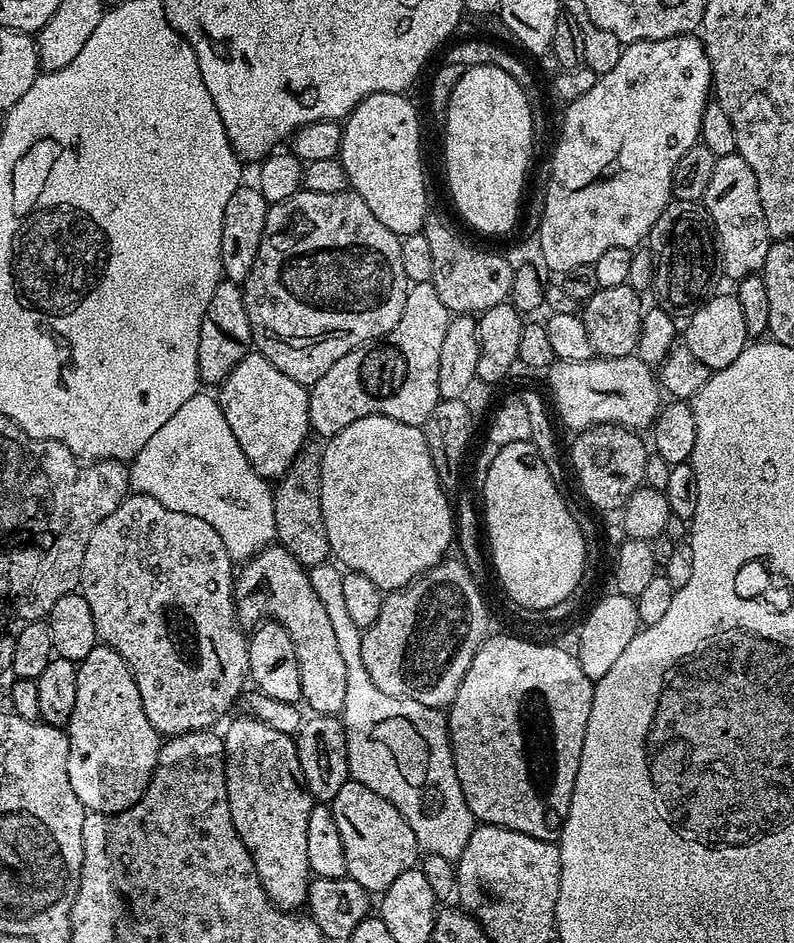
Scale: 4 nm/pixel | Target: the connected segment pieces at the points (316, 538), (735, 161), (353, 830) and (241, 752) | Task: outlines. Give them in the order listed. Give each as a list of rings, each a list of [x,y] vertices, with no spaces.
[[[305,450],[297,456],[292,467],[275,485],[272,501],[274,502],[276,540],[280,547],[294,554],[296,561],[309,570],[319,564],[329,563],[330,542],[326,538],[326,526],[322,518],[322,502],[320,501],[319,451]]]
[[[739,154],[716,157],[714,175],[710,178],[702,206],[712,219],[719,271],[723,275],[725,272],[732,282],[759,273],[764,267],[770,237],[766,214],[762,214],[762,198],[758,198],[758,178],[754,178],[754,170],[746,166],[746,158]]]
[[[349,778],[330,801],[330,807],[334,822],[338,822],[338,834],[342,834],[342,850],[346,850],[347,879],[358,882],[369,894],[383,894],[398,874],[417,867],[414,830],[410,830],[395,806],[370,790],[370,786]]]
[[[247,714],[241,716],[241,720],[234,721],[228,733],[222,736],[230,818],[234,822],[234,830],[238,830],[246,850],[252,856],[258,878],[272,903],[285,910],[300,910],[308,903],[308,885],[313,879],[310,862],[306,859],[306,826],[310,823],[314,799],[299,765],[295,739],[266,726],[260,720],[253,720]]]

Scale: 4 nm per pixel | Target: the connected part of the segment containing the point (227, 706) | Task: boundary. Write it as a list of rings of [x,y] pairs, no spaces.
[[[129,494],[124,497],[124,501],[114,510],[114,514],[106,514],[106,518],[102,518],[102,522],[98,522],[98,526],[94,526],[94,534],[90,534],[90,542],[86,542],[86,558],[82,562],[82,570],[80,571],[79,593],[86,598],[87,604],[90,606],[90,614],[94,614],[94,630],[96,631],[99,643],[106,644],[115,650],[119,656],[124,659],[126,666],[130,670],[130,674],[134,678],[134,682],[138,686],[138,694],[142,698],[142,710],[146,710],[146,718],[150,718],[150,726],[154,726],[154,730],[160,733],[161,737],[181,736],[187,732],[202,732],[213,727],[219,716],[224,716],[232,708],[232,703],[237,703],[241,694],[245,691],[248,675],[248,642],[245,633],[239,624],[236,623],[236,607],[232,601],[232,582],[234,579],[234,561],[230,558],[230,554],[226,554],[226,546],[222,546],[222,538],[218,538],[218,533],[212,529],[206,522],[202,522],[202,518],[194,518],[194,514],[182,514],[178,510],[170,510],[166,506],[162,506],[162,502],[158,502],[149,496],[141,496],[139,494]]]

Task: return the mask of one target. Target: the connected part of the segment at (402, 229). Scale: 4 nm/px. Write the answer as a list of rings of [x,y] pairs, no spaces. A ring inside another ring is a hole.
[[[375,92],[359,104],[343,121],[342,142],[338,159],[348,175],[351,191],[357,192],[374,210],[374,218],[382,222],[401,238],[421,231],[430,215],[428,209],[428,184],[424,181],[424,160],[420,157],[420,116],[407,100],[407,95],[398,92]]]

